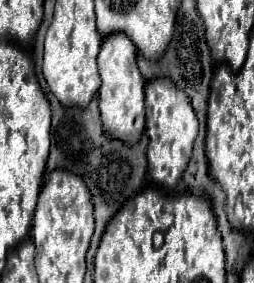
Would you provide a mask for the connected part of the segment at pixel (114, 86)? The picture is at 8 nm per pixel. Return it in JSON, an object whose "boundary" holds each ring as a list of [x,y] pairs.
{"boundary":[[[123,32],[103,36],[101,52],[99,52],[99,74],[101,74],[101,88],[99,88],[99,110],[101,120],[105,120],[105,130],[109,134],[117,134],[117,138],[125,138],[127,142],[137,142],[145,128],[145,104],[143,104],[143,86],[145,78],[137,68],[137,48]]]}

